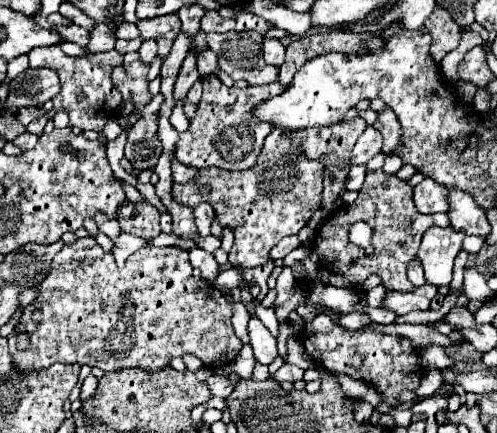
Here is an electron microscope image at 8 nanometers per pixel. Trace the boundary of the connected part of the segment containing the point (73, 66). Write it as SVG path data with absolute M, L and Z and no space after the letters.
M49 46L41 50L31 50L29 52L29 66L31 68L51 68L59 74L61 90L53 98L53 106L57 112L67 112L69 124L79 126L83 130L95 130L101 132L103 126L117 116L117 108L121 106L123 98L121 92L115 90L111 82L111 72L113 68L123 64L123 56L117 50L111 52L101 52L85 58L71 58L63 54L59 46Z

